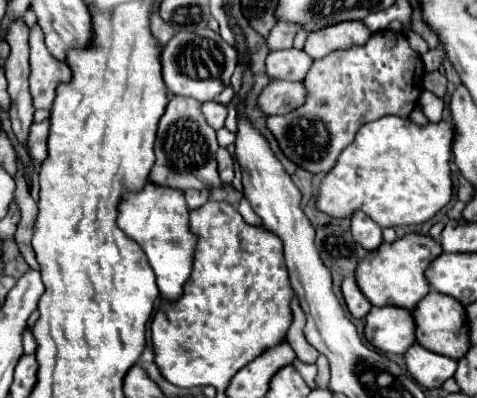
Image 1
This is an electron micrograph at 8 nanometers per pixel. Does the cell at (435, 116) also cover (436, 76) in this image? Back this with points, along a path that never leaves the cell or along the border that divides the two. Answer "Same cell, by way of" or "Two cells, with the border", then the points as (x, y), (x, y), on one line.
Two cells, with the border (424, 89), (428, 89), (429, 91), (431, 91), (431, 93), (433, 93), (433, 95), (442, 98)

